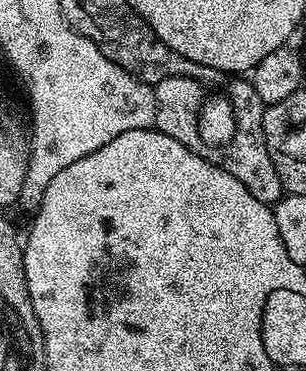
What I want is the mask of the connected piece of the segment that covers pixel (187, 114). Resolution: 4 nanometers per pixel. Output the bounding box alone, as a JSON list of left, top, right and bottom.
[153,76,284,204]

